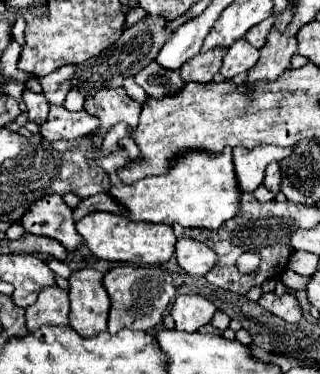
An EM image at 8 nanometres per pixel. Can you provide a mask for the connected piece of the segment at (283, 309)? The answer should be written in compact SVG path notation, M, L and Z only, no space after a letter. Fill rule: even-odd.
M264 293L258 299L258 305L266 309L268 313L288 321L288 323L298 323L302 319L302 309L300 303L294 295L276 295L276 293Z

